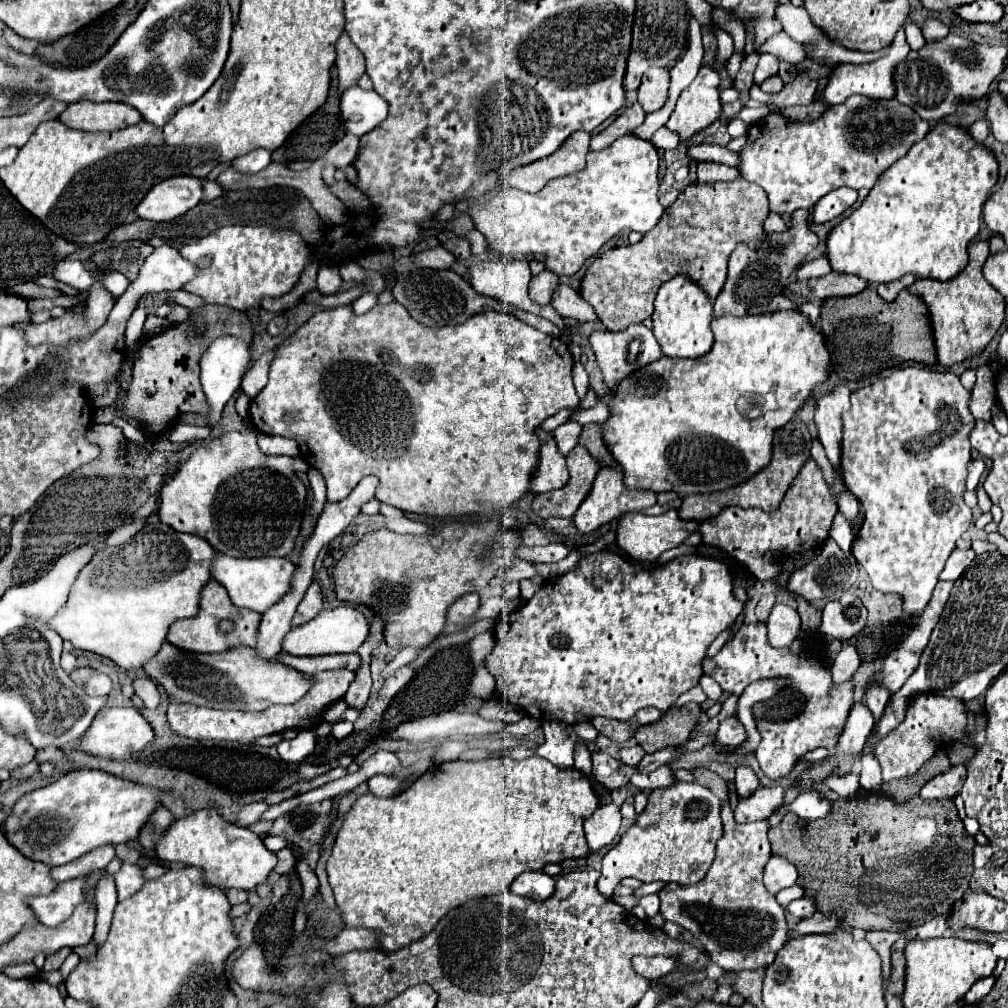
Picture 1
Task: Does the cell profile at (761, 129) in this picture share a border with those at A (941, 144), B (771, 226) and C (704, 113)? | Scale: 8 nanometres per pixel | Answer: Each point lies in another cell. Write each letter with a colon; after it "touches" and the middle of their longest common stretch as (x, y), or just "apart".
A: touches (902, 157)
B: touches (776, 213)
C: apart

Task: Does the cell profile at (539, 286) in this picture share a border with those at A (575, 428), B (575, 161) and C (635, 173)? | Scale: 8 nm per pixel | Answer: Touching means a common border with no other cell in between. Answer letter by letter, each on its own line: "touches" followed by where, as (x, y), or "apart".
A: apart
B: apart
C: touches (552, 272)

